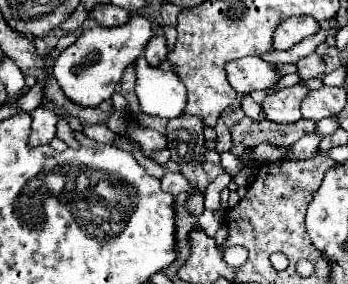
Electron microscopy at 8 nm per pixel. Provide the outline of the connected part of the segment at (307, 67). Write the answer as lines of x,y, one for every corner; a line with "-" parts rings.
312,53
308,57
302,57
296,63
296,67
298,67
298,75
300,75
302,81
308,81
308,79
314,79
314,77
322,77
324,75
324,61
316,53

